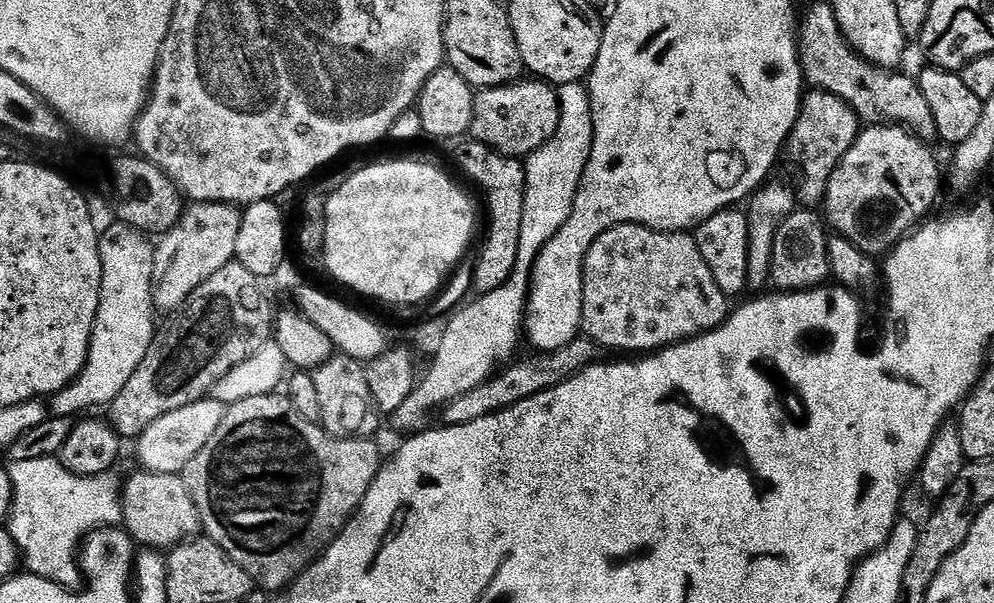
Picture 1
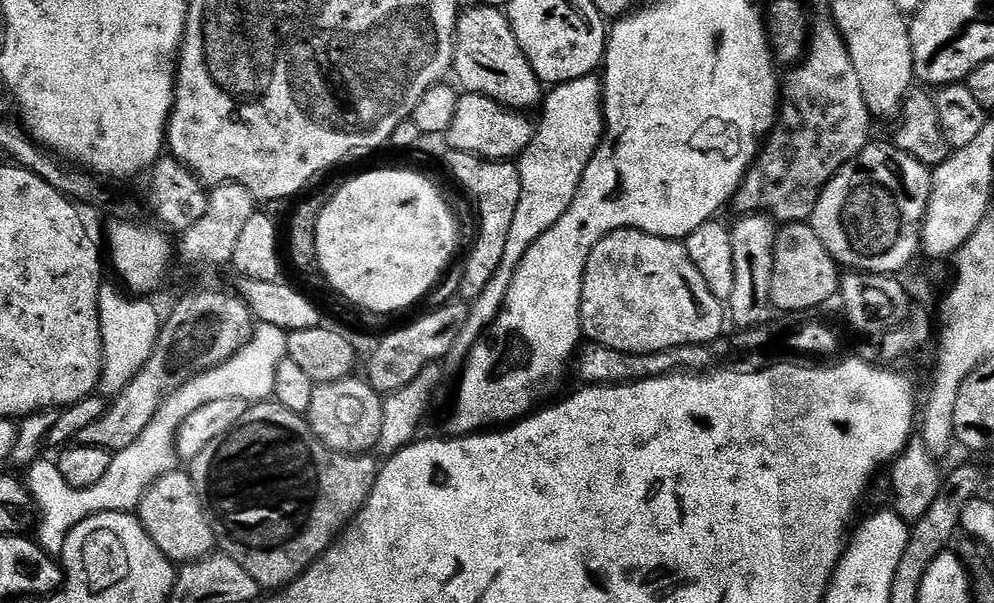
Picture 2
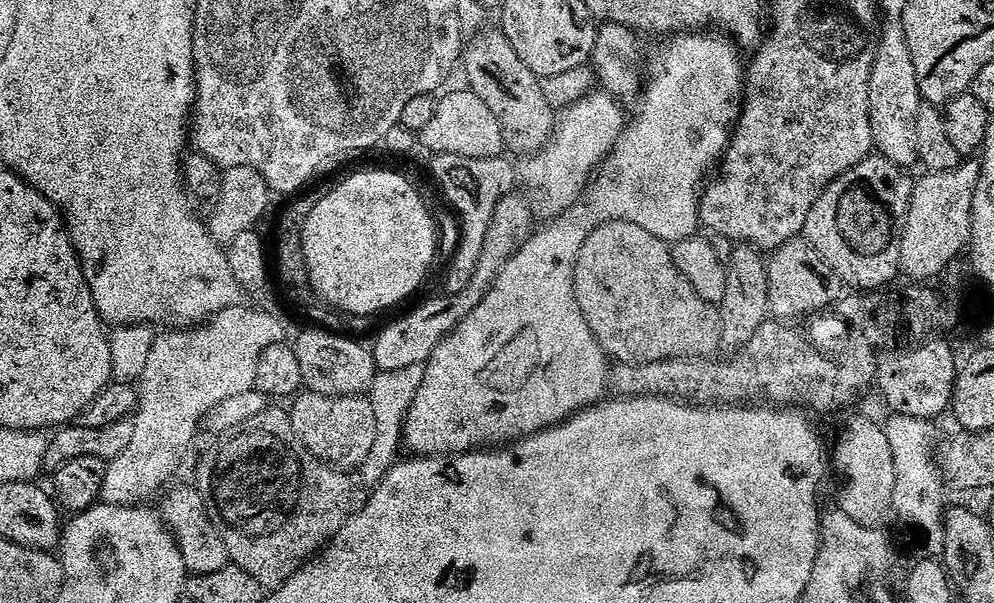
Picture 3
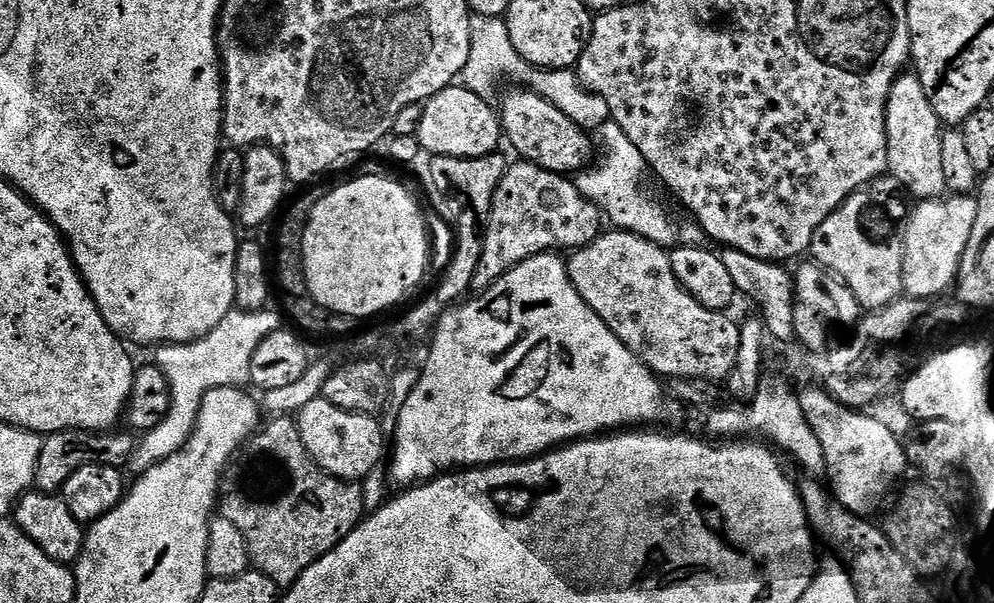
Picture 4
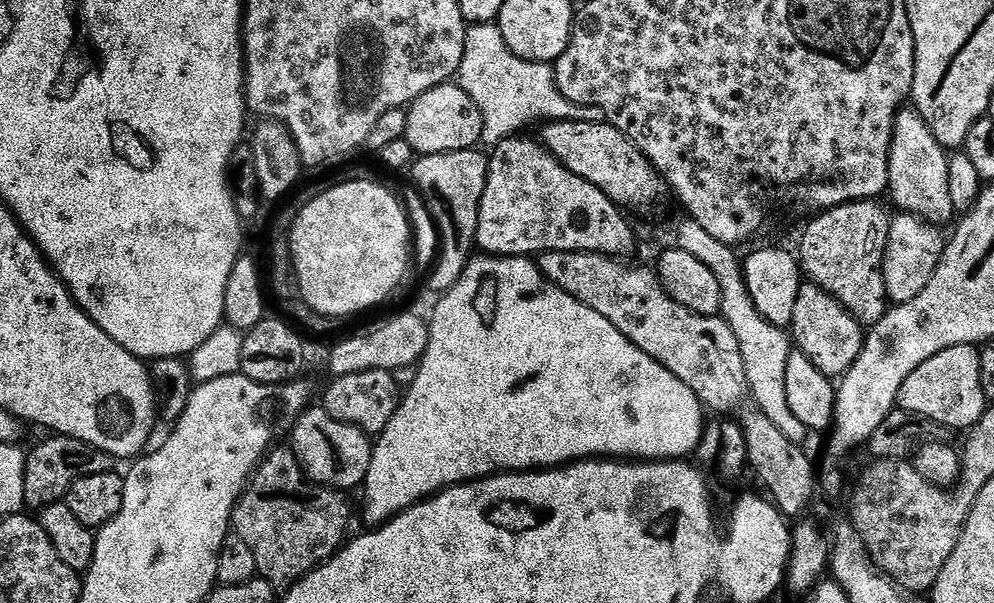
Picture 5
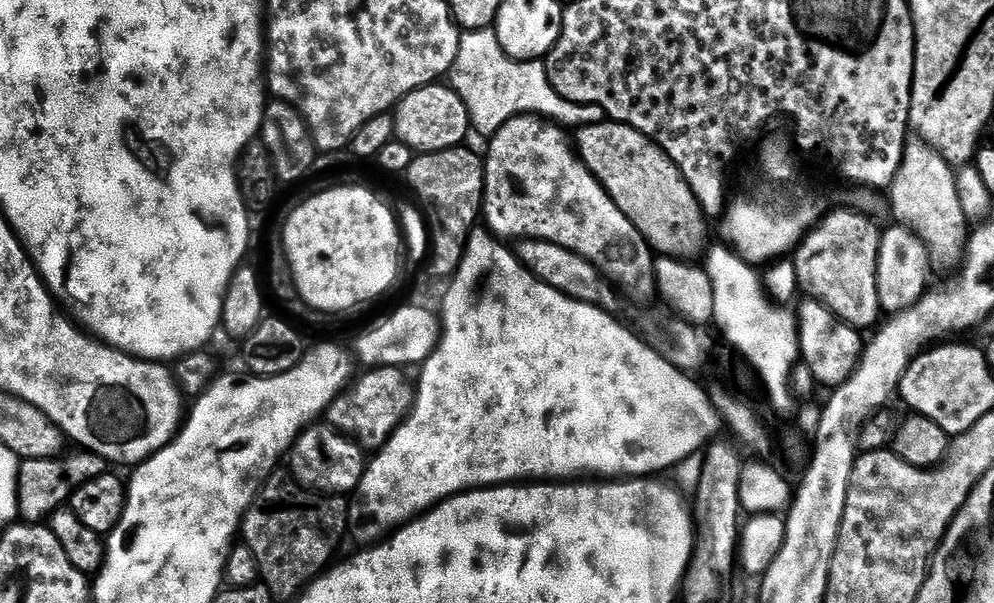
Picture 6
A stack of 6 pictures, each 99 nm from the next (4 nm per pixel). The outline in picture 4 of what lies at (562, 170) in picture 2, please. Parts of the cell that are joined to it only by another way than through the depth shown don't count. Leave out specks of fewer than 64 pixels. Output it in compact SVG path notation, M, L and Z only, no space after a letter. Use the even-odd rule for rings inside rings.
M608 122L599 129L598 144L604 147L604 153L587 170L581 171L575 177L574 183L581 194L592 201L606 217L613 229L638 234L650 242L654 242L665 250L677 246L685 248L702 248L709 243L708 236L695 222L675 224L662 197L656 193L657 185L644 184L650 180L648 163L642 158L638 146L622 134L618 125ZM597 163L597 164L596 164ZM596 164L596 165L595 165ZM593 167L593 168L592 168ZM592 168L592 169L591 169ZM589 171L589 172L588 172ZM656 187L656 188L655 188Z

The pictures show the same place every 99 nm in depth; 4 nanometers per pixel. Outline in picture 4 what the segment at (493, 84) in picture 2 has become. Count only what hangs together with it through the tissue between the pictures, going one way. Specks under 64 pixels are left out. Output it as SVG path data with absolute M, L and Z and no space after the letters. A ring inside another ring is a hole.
M516 86L511 90L513 92L506 93L504 101L498 104L498 115L503 139L517 152L515 155L551 172L579 173L593 159L593 137L591 140L588 137L591 135L585 129L579 128L574 121L566 118L566 114L562 114L558 106L546 102L546 98L542 98L537 92L523 86Z

